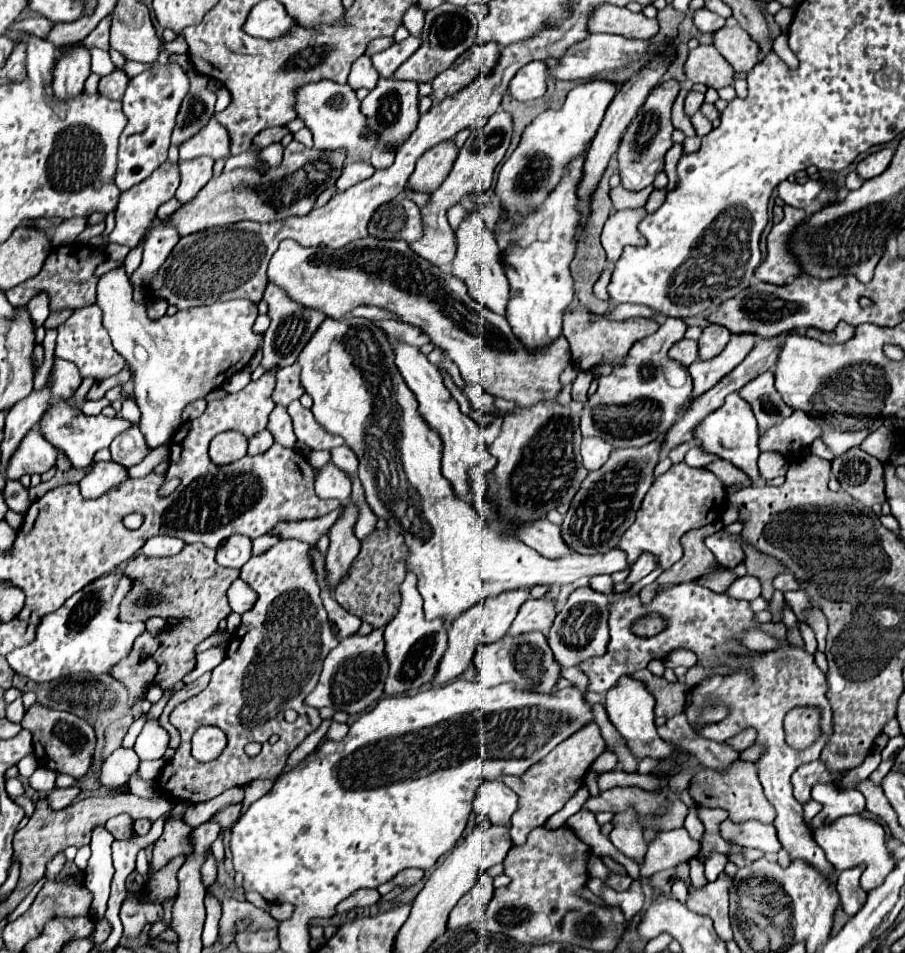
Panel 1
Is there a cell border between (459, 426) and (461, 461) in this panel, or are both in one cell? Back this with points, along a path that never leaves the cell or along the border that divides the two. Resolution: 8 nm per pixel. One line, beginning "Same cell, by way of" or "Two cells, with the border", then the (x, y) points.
Same cell, by way of (466, 443)

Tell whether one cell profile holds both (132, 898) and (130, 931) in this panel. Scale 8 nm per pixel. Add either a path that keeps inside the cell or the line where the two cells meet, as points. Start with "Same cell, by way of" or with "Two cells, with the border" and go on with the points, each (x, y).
Same cell, by way of (141, 916)

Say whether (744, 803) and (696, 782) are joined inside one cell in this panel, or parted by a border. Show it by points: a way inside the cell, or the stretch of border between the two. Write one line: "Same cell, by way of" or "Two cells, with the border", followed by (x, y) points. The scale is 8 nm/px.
Same cell, by way of (740, 802)

